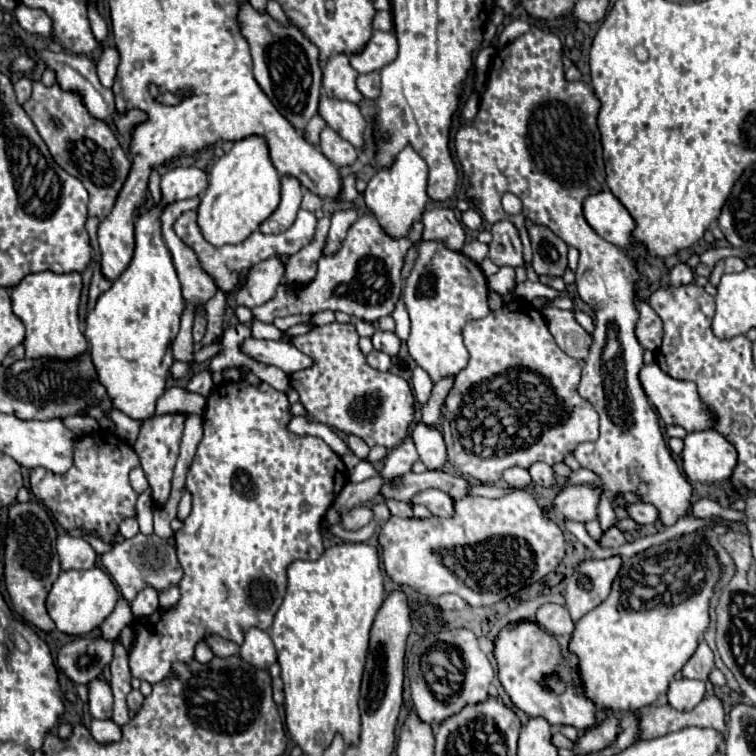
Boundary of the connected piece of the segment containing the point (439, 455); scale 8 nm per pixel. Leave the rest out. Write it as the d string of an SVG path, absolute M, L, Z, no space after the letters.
M415 424L411 438L417 446L421 462L429 470L441 470L447 462L447 452L445 452L445 442L443 436L437 428L427 428L425 424Z

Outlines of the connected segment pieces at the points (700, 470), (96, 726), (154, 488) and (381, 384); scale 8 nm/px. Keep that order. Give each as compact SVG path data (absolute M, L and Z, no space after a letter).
M717 430L691 432L685 436L683 468L689 480L723 482L729 480L737 464L735 446Z
M93 720L89 730L91 736L101 744L111 744L121 740L121 728L113 720Z
M165 414L165 416L149 418L141 426L139 438L133 446L133 450L139 454L139 462L145 470L145 476L151 486L151 498L157 506L163 506L169 498L171 476L173 476L173 468L175 468L175 462L179 456L179 444L181 444L181 436L183 436L183 422L185 422L183 414Z
M349 324L319 326L303 336L295 336L293 344L313 356L313 368L305 368L291 376L291 386L299 392L303 406L309 412L309 420L323 422L345 434L355 434L367 442L367 446L395 448L401 444L415 422L415 398L405 378L391 372L381 372L365 362L359 350L359 334Z

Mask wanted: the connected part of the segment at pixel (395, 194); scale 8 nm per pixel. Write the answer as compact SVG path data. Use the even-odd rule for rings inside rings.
M405 146L395 156L391 166L379 168L365 188L365 204L377 216L379 224L385 228L385 232L389 232L389 236L405 236L411 224L421 220L427 202L427 164L411 146Z

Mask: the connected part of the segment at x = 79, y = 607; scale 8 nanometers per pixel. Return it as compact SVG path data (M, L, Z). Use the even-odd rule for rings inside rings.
M97 566L89 570L65 570L53 582L53 588L47 596L47 612L57 624L57 630L63 634L85 636L103 624L103 620L113 612L117 600L119 592L105 570Z

